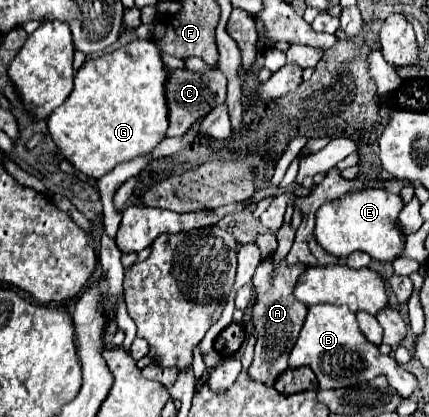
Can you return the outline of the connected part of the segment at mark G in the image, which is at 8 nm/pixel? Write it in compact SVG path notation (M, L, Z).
M134 40L86 62L74 76L74 90L48 118L48 134L80 172L102 178L114 166L150 154L170 126L166 104L168 72L150 40Z

